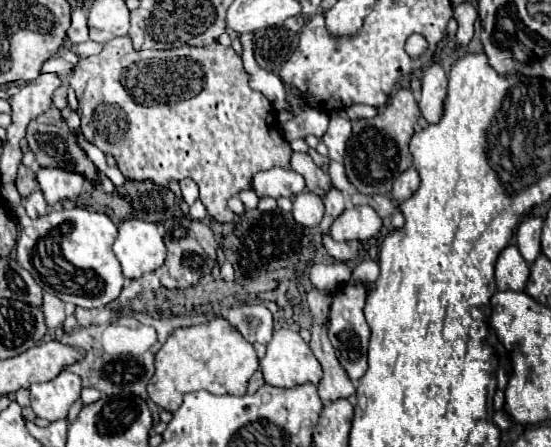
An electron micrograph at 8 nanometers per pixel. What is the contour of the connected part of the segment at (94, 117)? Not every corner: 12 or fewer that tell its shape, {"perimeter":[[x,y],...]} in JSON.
{"perimeter":[[117,37],[69,79],[127,179],[183,177],[219,223],[289,167],[241,57]]}

